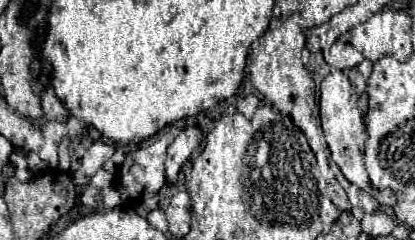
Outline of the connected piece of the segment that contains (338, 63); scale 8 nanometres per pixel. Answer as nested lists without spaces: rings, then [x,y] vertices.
[[[337,39],[333,45],[331,45],[331,65],[337,67],[337,69],[351,69],[355,65],[359,65],[363,61],[363,55],[347,41],[343,39]]]

